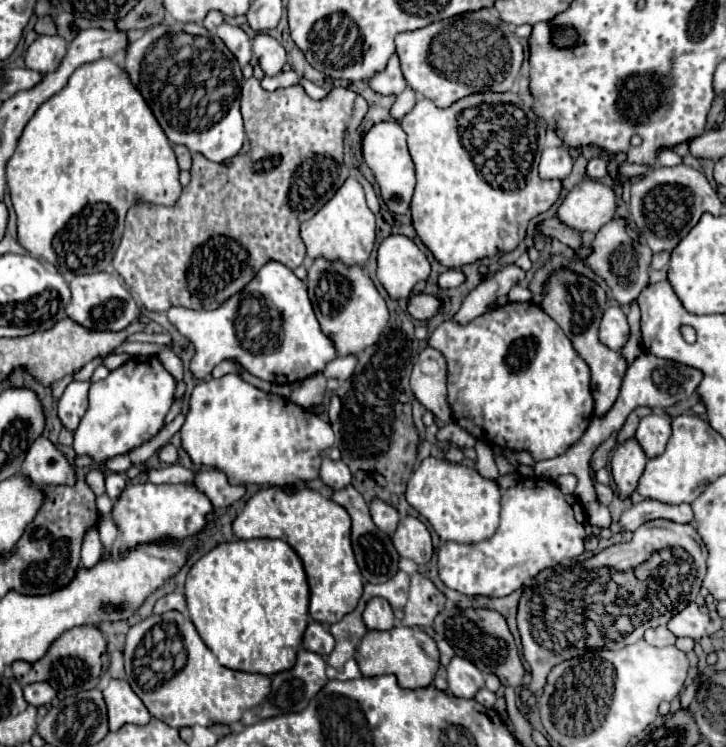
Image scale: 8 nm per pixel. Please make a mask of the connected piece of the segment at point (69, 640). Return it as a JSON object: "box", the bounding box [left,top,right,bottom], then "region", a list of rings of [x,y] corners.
{"box":[12,627,108,695],"region":[[[72,627],[64,631],[46,651],[46,655],[34,663],[26,661],[14,661],[12,663],[12,673],[14,677],[22,683],[36,683],[36,681],[46,681],[50,683],[56,691],[66,691],[66,695],[76,695],[78,693],[78,675],[82,673],[82,691],[94,689],[102,677],[102,673],[108,669],[108,655],[106,655],[106,639],[100,629],[96,627]]]}

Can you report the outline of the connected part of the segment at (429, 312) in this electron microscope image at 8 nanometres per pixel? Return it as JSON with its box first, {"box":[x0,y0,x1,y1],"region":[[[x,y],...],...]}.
{"box":[408,293,442,321],"region":[[[418,293],[408,299],[408,313],[416,321],[432,319],[440,311],[440,307],[442,307],[442,303],[434,295],[428,295],[428,293]]]}

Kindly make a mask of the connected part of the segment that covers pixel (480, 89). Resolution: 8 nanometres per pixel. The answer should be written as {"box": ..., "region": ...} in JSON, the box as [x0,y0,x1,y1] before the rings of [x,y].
{"box":[396,9,524,107],"region":[[[480,9],[474,13],[464,13],[452,19],[436,21],[428,27],[400,33],[396,37],[396,55],[400,59],[400,67],[408,87],[416,93],[424,95],[426,99],[434,101],[438,107],[450,107],[454,101],[472,95],[472,93],[486,93],[486,91],[510,91],[514,79],[524,61],[524,49],[518,37],[510,31],[510,27],[500,19],[496,9]]]}

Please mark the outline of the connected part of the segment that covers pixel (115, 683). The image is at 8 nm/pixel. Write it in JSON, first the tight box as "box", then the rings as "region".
{"box":[104,679,150,731],"region":[[[110,679],[104,689],[104,699],[108,707],[108,723],[110,731],[118,731],[126,723],[146,725],[150,721],[150,713],[140,701],[140,697],[132,691],[128,681]]]}

